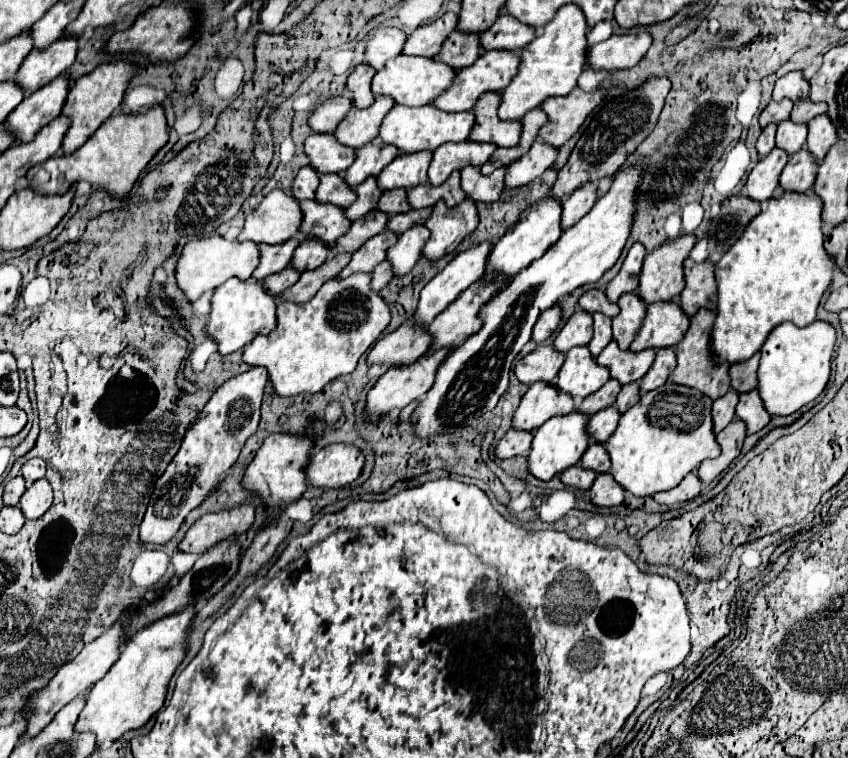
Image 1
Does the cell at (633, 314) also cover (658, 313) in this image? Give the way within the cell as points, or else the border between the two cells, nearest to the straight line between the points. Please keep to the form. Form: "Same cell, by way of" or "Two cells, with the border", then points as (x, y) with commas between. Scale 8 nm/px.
Two cells, with the border (629, 350), (638, 329), (642, 326), (647, 306)

